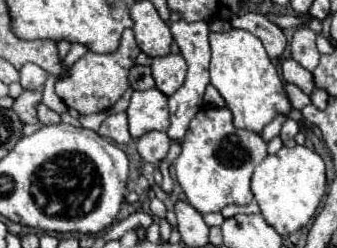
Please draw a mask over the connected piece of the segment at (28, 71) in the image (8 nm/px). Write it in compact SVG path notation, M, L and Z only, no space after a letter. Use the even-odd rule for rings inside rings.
M31 62L25 64L19 72L21 72L21 86L25 90L39 90L39 88L43 88L43 84L47 80L47 72L41 66L31 64Z

